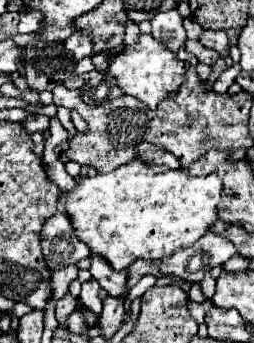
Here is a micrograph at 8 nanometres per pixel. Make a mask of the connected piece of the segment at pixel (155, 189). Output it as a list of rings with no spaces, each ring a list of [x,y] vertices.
[[[134,158],[130,160],[130,164],[122,164],[112,172],[86,176],[74,192],[62,194],[60,202],[64,204],[64,210],[76,228],[76,236],[90,248],[92,254],[106,258],[110,266],[120,272],[128,268],[130,262],[134,262],[136,258],[160,260],[172,254],[176,248],[194,244],[210,230],[210,224],[218,220],[220,198],[222,180],[214,176],[214,172],[210,176],[190,176],[182,168],[170,170],[166,166],[146,164]]]

